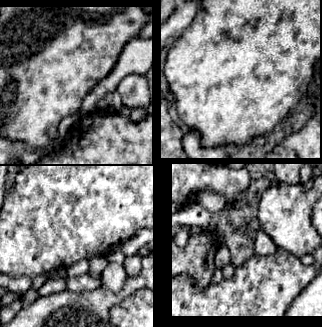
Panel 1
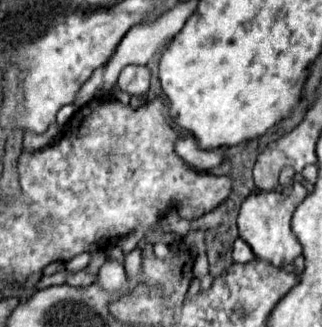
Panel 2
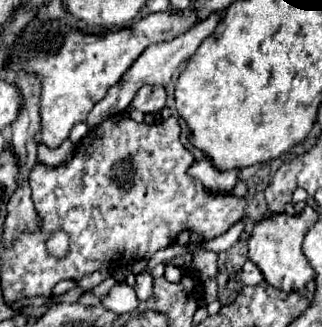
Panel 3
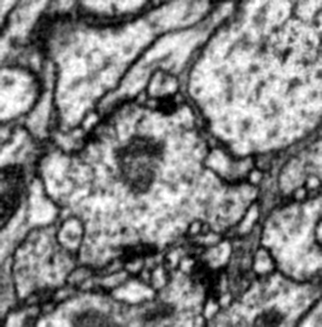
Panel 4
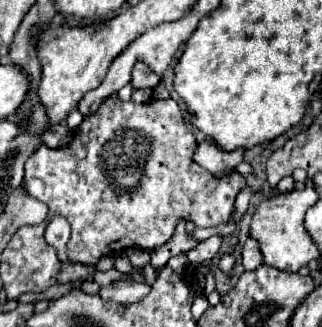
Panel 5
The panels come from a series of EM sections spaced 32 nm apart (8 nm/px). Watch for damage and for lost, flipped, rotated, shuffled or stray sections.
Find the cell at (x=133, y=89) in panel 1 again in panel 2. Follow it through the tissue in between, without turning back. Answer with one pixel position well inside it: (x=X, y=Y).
(x=134, y=80)

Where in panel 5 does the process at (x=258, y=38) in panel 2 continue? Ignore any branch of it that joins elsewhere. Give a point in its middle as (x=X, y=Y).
(x=245, y=75)

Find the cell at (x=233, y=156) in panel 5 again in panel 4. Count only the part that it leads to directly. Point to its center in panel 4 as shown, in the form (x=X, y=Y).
(x=233, y=171)

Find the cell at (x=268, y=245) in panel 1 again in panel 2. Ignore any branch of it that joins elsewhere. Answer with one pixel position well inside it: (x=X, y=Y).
(x=242, y=254)

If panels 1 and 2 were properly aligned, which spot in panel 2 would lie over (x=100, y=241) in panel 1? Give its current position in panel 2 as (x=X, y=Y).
(x=98, y=235)

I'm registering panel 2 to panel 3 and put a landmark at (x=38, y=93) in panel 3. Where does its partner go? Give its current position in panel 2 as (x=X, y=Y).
(x=23, y=76)

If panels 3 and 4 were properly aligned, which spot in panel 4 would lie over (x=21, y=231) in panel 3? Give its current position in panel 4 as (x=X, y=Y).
(x=33, y=220)

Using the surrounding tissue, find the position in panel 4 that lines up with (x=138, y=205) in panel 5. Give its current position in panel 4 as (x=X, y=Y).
(x=151, y=209)

